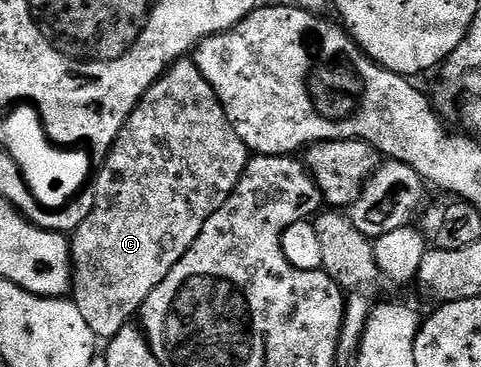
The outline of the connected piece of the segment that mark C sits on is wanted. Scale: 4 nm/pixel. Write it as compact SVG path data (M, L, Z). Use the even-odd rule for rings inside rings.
M191 59L174 61L161 78L141 97L140 103L133 108L131 115L123 123L115 143L106 153L105 162L101 164L97 171L97 177L93 181L95 191L93 192L91 215L87 215L87 219L83 219L83 223L79 223L79 227L71 234L73 246L71 300L79 307L83 319L87 319L87 327L91 327L91 331L97 338L114 337L124 325L130 324L140 314L141 306L149 298L151 291L155 291L155 287L159 287L159 283L163 283L163 279L167 279L167 275L171 275L175 263L179 263L179 259L183 259L183 255L187 255L187 251L195 243L195 239L199 239L199 231L203 231L203 223L207 223L207 219L211 219L211 215L215 215L215 211L219 211L219 207L223 207L223 203L227 203L227 199L235 191L239 179L249 165L250 156L251 150L245 146L243 139L239 139L239 135L235 135L235 127L231 127L231 119L227 119L227 111L223 107L219 95L215 95L211 83L203 77L203 71L199 71L199 67Z

